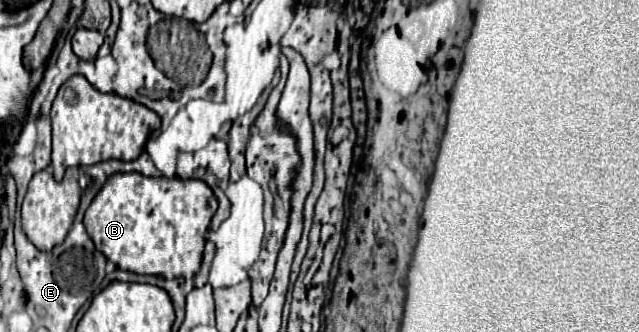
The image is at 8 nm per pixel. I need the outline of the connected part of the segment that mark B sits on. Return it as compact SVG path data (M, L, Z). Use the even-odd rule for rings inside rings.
M114 173L106 179L94 201L84 215L84 227L92 237L96 249L100 249L108 261L116 267L142 275L160 275L166 279L186 277L192 279L202 261L204 235L210 227L210 219L218 209L218 199L212 189L200 179L180 177L146 177L140 173Z

